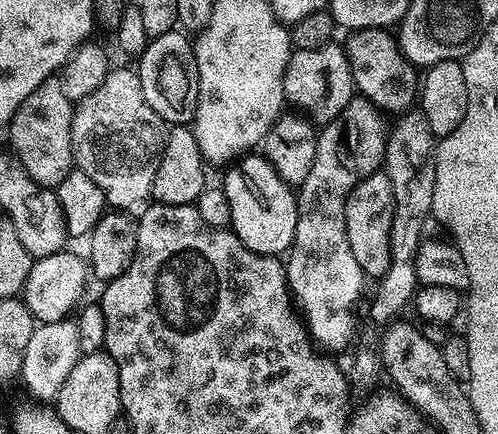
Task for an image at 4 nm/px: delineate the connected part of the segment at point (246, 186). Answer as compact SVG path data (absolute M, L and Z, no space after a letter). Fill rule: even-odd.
M258 152L247 153L226 167L220 188L228 198L229 229L253 254L285 255L294 242L298 215L298 199L290 183L283 180L268 159Z

